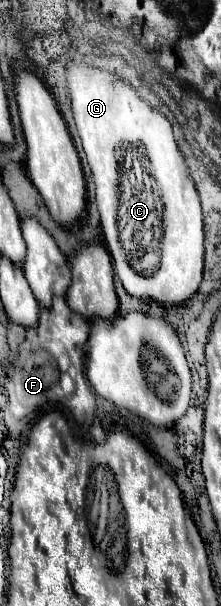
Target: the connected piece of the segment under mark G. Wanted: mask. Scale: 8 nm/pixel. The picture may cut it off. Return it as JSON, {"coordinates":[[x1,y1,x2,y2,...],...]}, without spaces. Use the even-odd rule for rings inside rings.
{"coordinates":[[69,63,69,73,67,73,67,83,69,83,69,91,71,91,71,101,73,101,73,117,75,117,75,123,77,123,77,131,79,131,79,137,81,137,81,143,83,143,83,151,85,151,85,155,87,155,87,161,89,161,89,167,91,167,91,173,93,173,93,181,95,181,95,189,97,189,97,207,99,207,99,213,101,213,101,227,103,227,103,233,105,233,105,241,107,241,107,249,109,249,109,255,111,255,111,259,113,259,113,267,115,267,115,271,117,271,117,275,119,275,119,279,121,279,121,283,123,283,123,287,125,287,125,291,129,293,129,295,133,295,133,297,137,297,137,299,141,299,141,301,153,301,153,303,159,303,161,307,165,307,165,309,169,309,169,307,175,307,175,305,187,305,189,303,189,299,199,291,199,285,201,285,201,277,203,277,203,255,205,255,205,247,203,247,203,215,201,215,201,203,199,203,199,197,197,197,197,189,195,189,195,185,193,185,193,179,189,177,189,173,187,173,187,167,185,167,185,159,183,159,183,155,181,155,181,151,177,149,177,143,175,143,175,137,173,137,173,131,171,131,171,123,159,113,159,111,155,111,155,109,151,109,137,93,135,93,135,89,131,87,131,85,127,85,123,79,119,79,119,77,115,77,115,75,111,75,111,73,107,73,107,71,97,71,95,67,91,67,91,65,85,65,85,63],[127,149,143,149,143,155,149,159,149,163,147,163,147,173,155,179,155,183,157,183,157,195,159,195,159,199,161,199,161,205,163,205,163,213,161,213,161,229,163,229,163,235,161,235,161,245,159,245,159,267,157,267,157,271,153,271,151,275,139,275,133,267,131,267,131,263,129,263,129,259,127,259,127,255,125,255,125,251,123,251,123,247,121,247,121,243,119,243,119,231,117,231,117,205,119,205,119,159,121,157,125,157,125,153,127,153]]}

